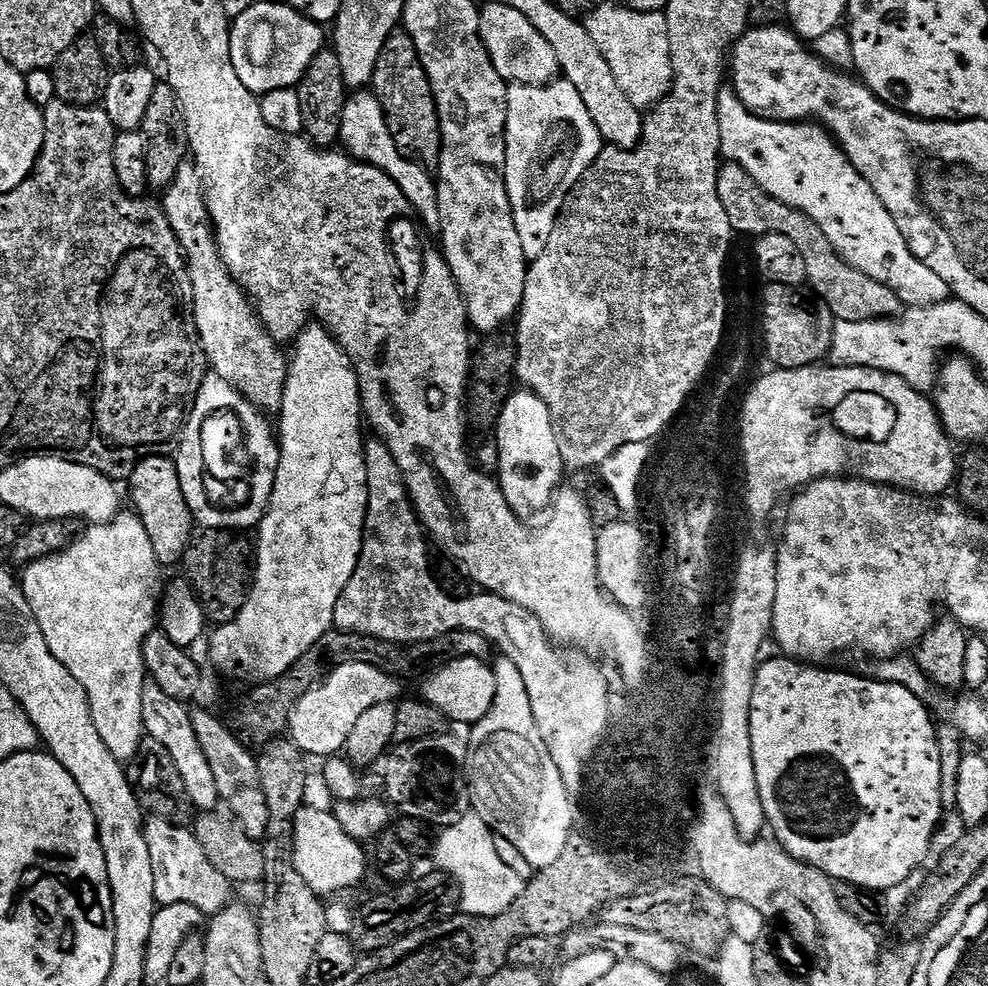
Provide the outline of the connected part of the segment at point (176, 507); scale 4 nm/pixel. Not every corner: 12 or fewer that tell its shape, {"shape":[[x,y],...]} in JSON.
{"shape":[[171,455],[139,460],[132,504],[161,565],[188,553],[194,521]]}

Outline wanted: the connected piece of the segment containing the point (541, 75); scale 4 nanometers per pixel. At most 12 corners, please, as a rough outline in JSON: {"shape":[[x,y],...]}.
{"shape":[[503,2],[480,8],[480,37],[509,84],[561,75],[554,46]]}

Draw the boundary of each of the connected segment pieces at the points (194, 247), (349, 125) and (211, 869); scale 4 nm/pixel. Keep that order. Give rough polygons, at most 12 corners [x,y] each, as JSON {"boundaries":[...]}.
{"boundaries":[[[204,177],[162,196],[211,371],[279,413],[289,357],[230,274]],[[371,91],[351,93],[340,119],[348,155],[394,178],[432,230],[436,180],[400,151]],[[149,815],[157,905],[186,902],[211,918],[233,885],[195,831]]]}

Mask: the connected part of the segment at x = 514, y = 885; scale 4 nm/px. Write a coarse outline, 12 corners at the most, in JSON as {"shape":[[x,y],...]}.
{"shape":[[463,816],[434,840],[435,867],[462,890],[466,916],[497,916],[525,877],[498,858],[483,818]]}

